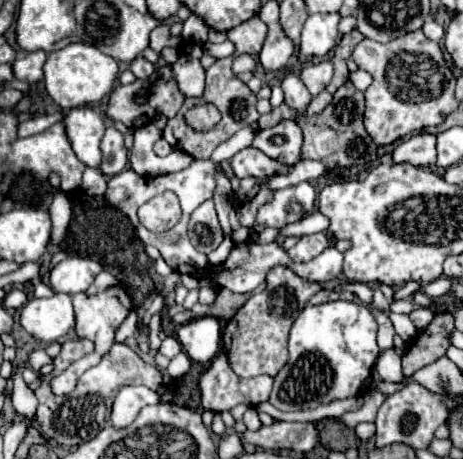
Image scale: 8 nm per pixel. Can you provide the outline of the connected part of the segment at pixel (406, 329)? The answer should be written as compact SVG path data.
M390 313L390 319L394 323L394 329L396 333L404 339L404 341L412 341L416 337L416 328L414 323L406 317L406 315L396 315L396 313Z

